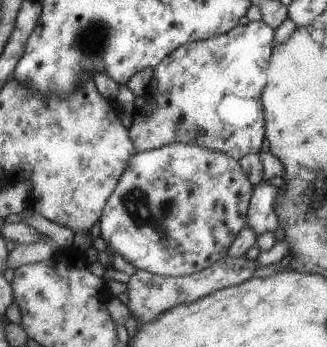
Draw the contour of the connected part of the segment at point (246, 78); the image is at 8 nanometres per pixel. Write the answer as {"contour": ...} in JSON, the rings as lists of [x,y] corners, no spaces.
{"contour":[[[252,21],[245,26],[237,25],[231,31],[223,35],[214,36],[212,39],[203,39],[185,43],[179,50],[173,51],[167,59],[157,64],[146,93],[143,96],[143,105],[140,108],[132,109],[132,123],[129,126],[129,132],[132,133],[132,140],[139,152],[152,151],[164,147],[171,143],[183,143],[197,145],[215,151],[225,153],[227,156],[233,157],[235,160],[241,160],[245,156],[253,153],[259,153],[261,150],[261,136],[266,136],[266,120],[265,108],[262,103],[262,93],[268,84],[267,66],[271,64],[272,52],[276,48],[276,29],[271,28],[268,24],[261,21]]]}

